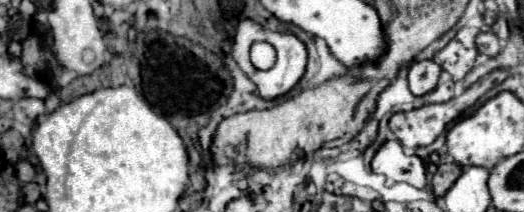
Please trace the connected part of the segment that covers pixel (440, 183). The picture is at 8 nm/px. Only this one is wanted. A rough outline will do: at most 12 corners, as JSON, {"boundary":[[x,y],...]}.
{"boundary":[[441,164],[431,180],[435,194],[443,194],[459,178],[457,164]]}

